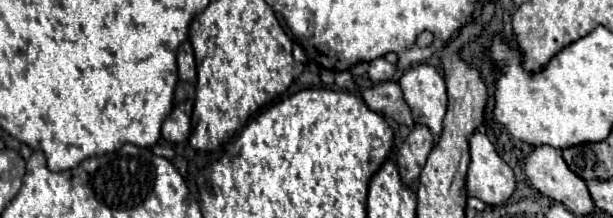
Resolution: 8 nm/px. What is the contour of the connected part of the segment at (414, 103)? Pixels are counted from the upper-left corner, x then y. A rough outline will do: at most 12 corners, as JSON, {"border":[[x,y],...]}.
{"border":[[430,64],[398,80],[412,118],[442,132],[446,84]]}

